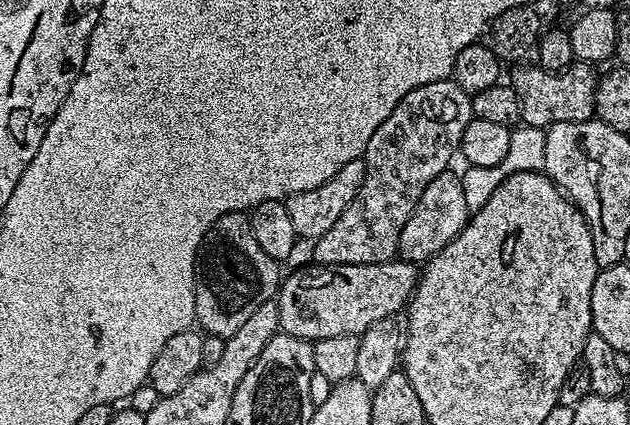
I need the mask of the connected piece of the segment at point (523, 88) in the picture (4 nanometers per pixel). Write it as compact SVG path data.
M574 62L563 71L546 71L544 67L520 66L513 86L519 98L519 118L526 126L552 127L561 121L585 121L595 115L595 90L599 84L596 68L590 63Z

